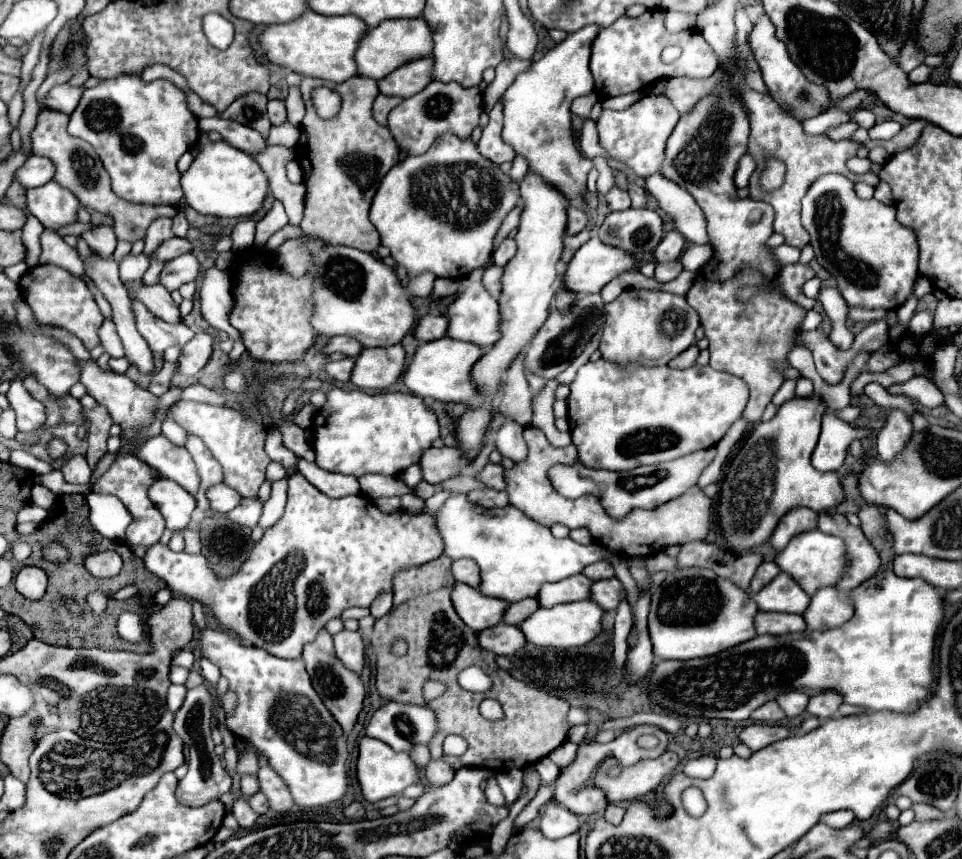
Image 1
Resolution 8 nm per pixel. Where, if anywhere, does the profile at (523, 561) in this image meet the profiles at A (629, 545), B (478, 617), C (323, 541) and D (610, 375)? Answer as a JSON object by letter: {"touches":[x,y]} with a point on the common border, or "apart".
{"A":{"touches":[531,518]},"B":{"touches":[491,596]},"C":{"touches":[440,536]},"D":"apart"}

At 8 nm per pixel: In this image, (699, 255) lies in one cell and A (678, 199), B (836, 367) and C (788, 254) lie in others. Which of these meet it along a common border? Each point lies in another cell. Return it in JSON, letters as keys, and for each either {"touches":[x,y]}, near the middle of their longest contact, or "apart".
{"A":{"touches":[697,243]},"B":{"touches":[709,258]},"C":"apart"}

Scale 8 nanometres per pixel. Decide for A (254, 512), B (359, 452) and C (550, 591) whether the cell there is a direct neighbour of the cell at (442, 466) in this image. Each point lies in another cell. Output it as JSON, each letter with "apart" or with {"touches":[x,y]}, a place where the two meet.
{"A":"apart","B":{"touches":[421,453]},"C":"apart"}

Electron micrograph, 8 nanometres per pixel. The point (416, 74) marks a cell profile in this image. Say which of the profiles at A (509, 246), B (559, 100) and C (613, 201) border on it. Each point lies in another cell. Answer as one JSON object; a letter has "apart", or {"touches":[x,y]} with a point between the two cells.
{"A":"apart","B":"apart","C":"apart"}

